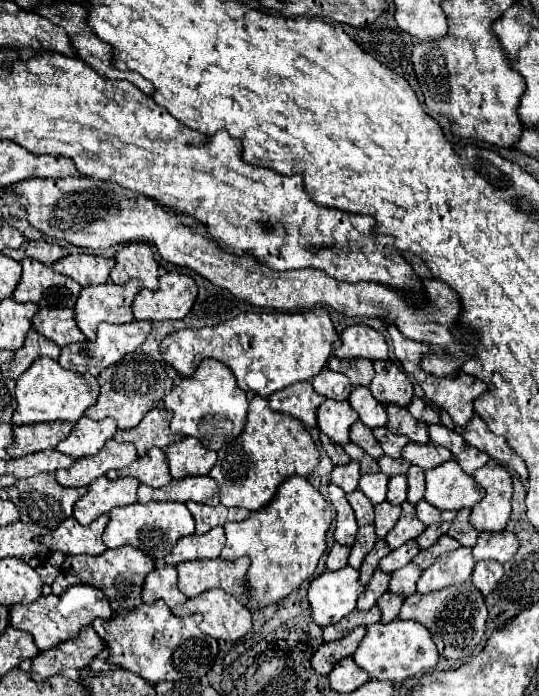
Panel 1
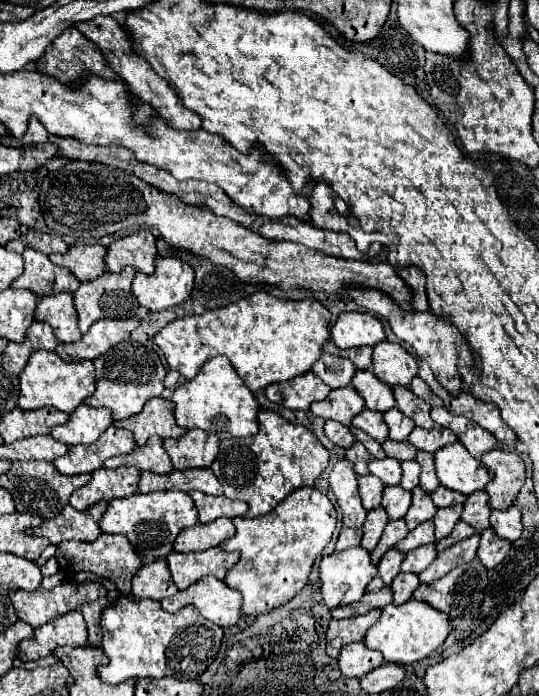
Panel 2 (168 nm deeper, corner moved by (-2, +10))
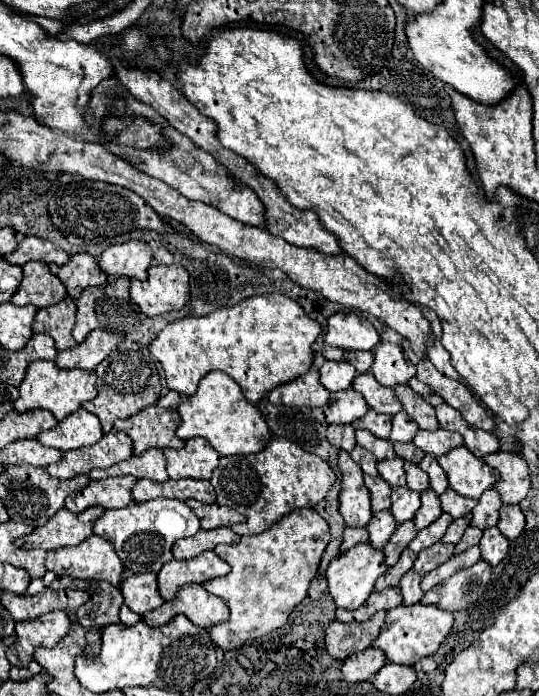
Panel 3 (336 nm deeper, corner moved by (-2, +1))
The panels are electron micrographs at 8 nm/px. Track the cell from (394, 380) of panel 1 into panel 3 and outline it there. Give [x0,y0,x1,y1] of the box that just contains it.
[373,343,415,385]

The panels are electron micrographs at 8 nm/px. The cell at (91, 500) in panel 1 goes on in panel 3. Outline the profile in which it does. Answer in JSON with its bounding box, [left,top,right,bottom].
[65,475,135,513]

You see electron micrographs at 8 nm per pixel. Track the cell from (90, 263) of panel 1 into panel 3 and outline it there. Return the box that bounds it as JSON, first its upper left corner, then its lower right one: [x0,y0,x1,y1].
[49,253,107,299]

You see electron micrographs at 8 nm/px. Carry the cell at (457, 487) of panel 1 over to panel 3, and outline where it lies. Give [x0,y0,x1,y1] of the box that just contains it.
[437,445,497,499]

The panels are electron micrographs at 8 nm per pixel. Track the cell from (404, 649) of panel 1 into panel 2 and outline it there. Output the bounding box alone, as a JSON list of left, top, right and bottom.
[363,598,451,666]

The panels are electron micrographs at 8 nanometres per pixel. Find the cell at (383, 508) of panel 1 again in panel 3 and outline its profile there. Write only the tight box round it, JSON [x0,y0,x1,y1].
[391,487,419,523]

